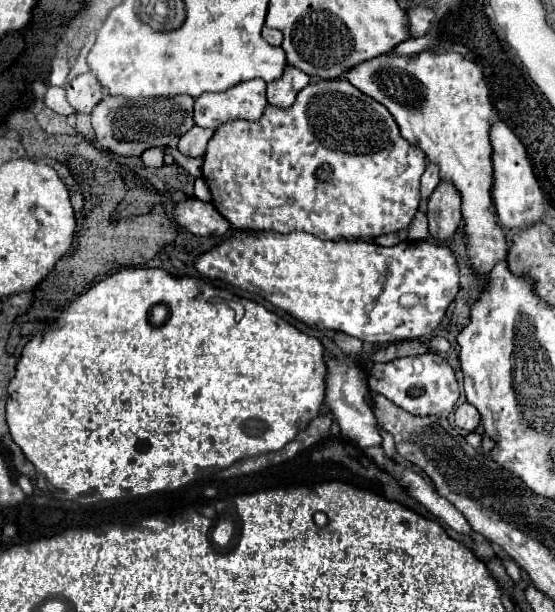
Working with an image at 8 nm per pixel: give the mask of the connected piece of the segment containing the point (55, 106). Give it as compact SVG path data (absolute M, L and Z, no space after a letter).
M50 86L48 92L46 92L46 96L44 96L44 104L62 116L67 117L71 114L75 114L75 110L70 108L70 104L68 104L68 100L66 100L64 88Z

